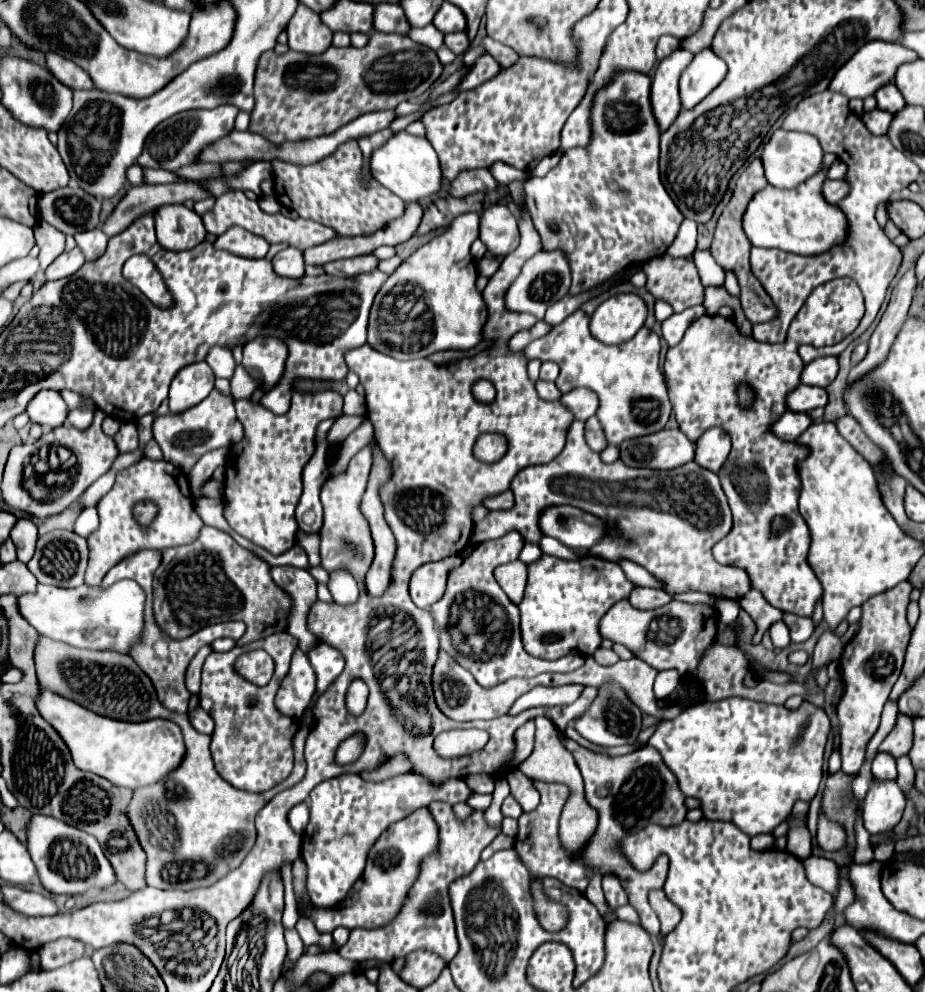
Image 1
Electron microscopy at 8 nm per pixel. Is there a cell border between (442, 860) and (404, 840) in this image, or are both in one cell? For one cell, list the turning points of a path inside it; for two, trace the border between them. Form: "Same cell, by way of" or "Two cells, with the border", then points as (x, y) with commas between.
Two cells, with the border (404, 902), (409, 887), (412, 887), (412, 884), (414, 884), (418, 877), (420, 862), (426, 856), (436, 853), (438, 849), (438, 827), (428, 807)

